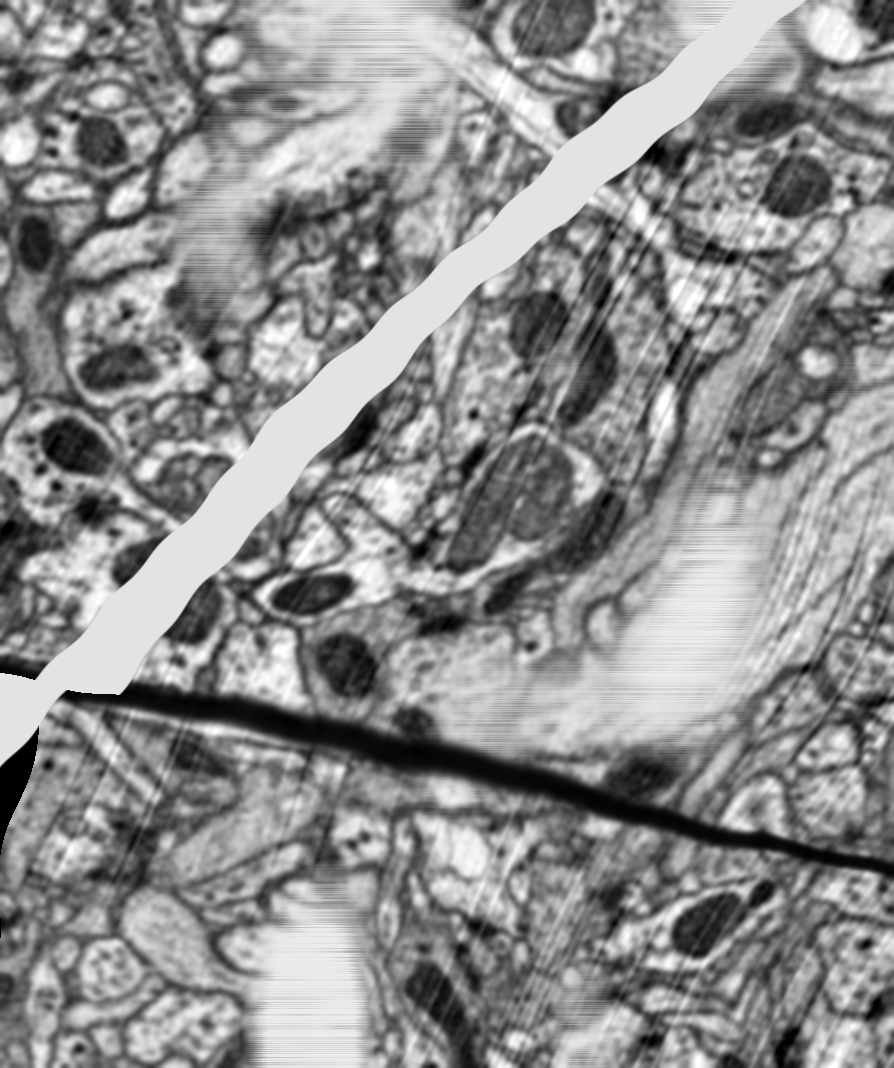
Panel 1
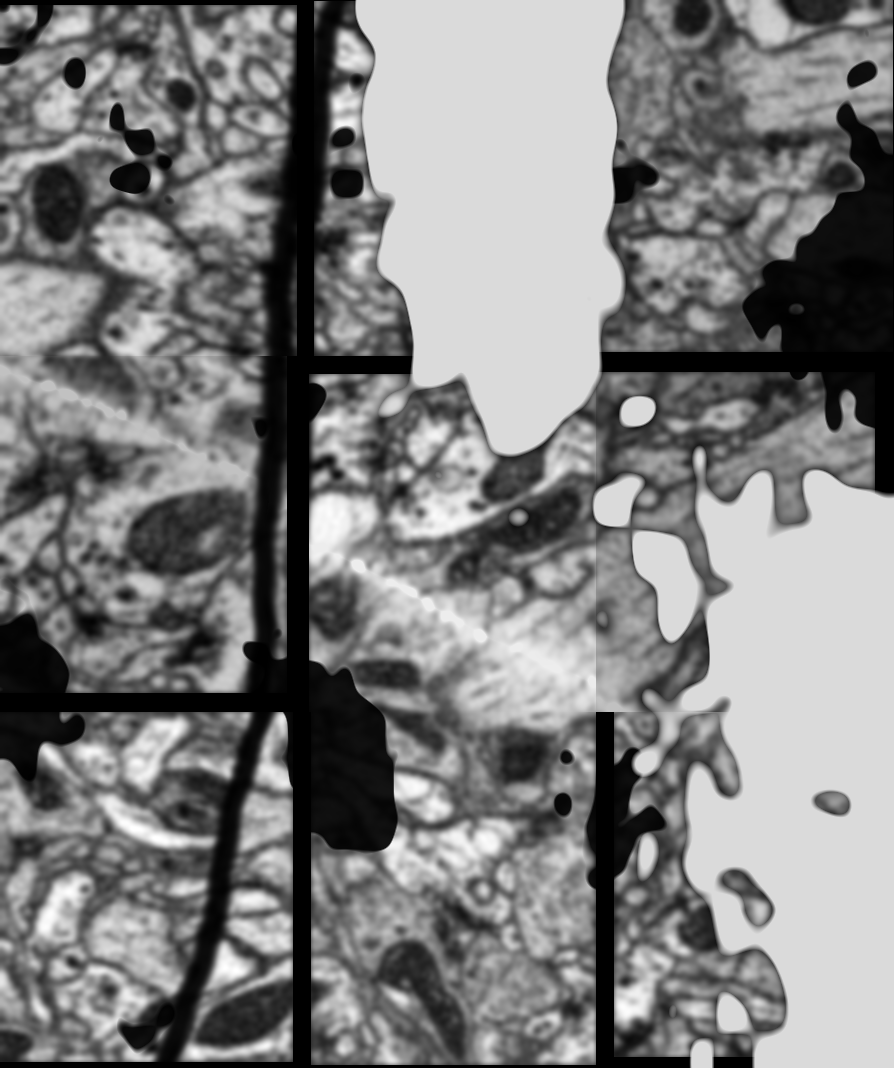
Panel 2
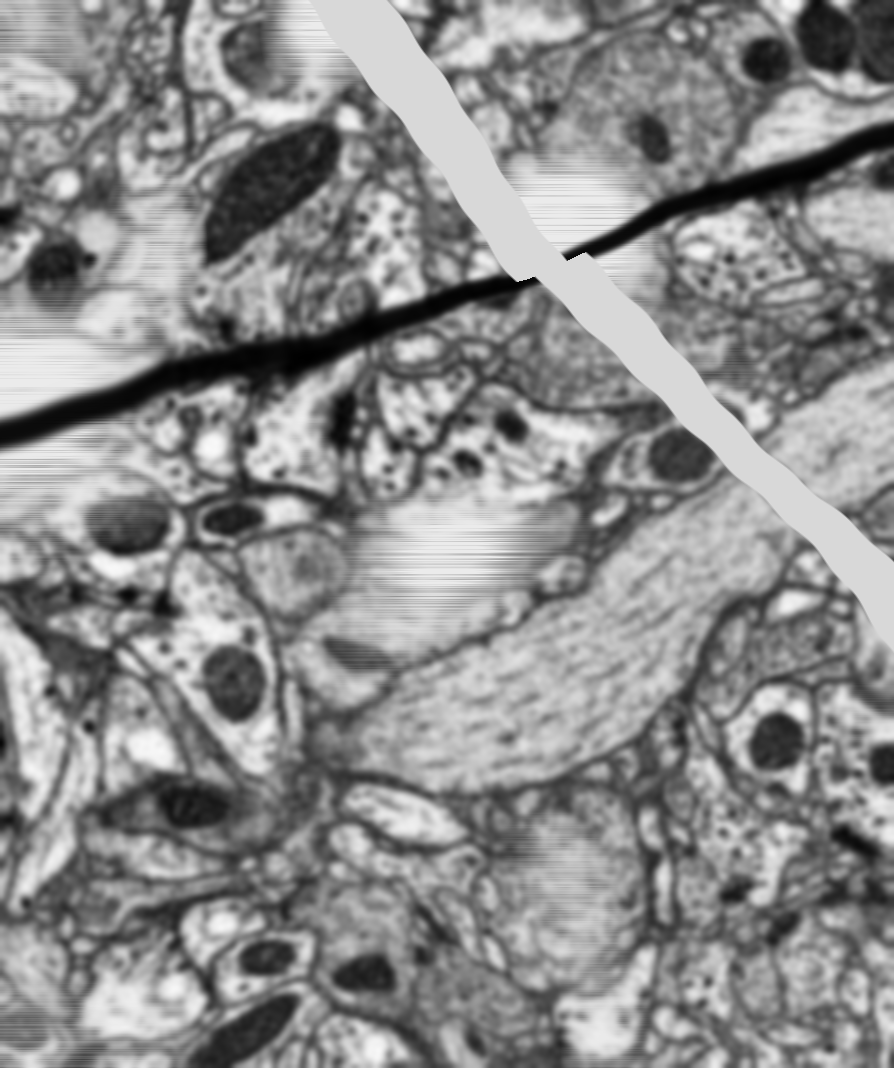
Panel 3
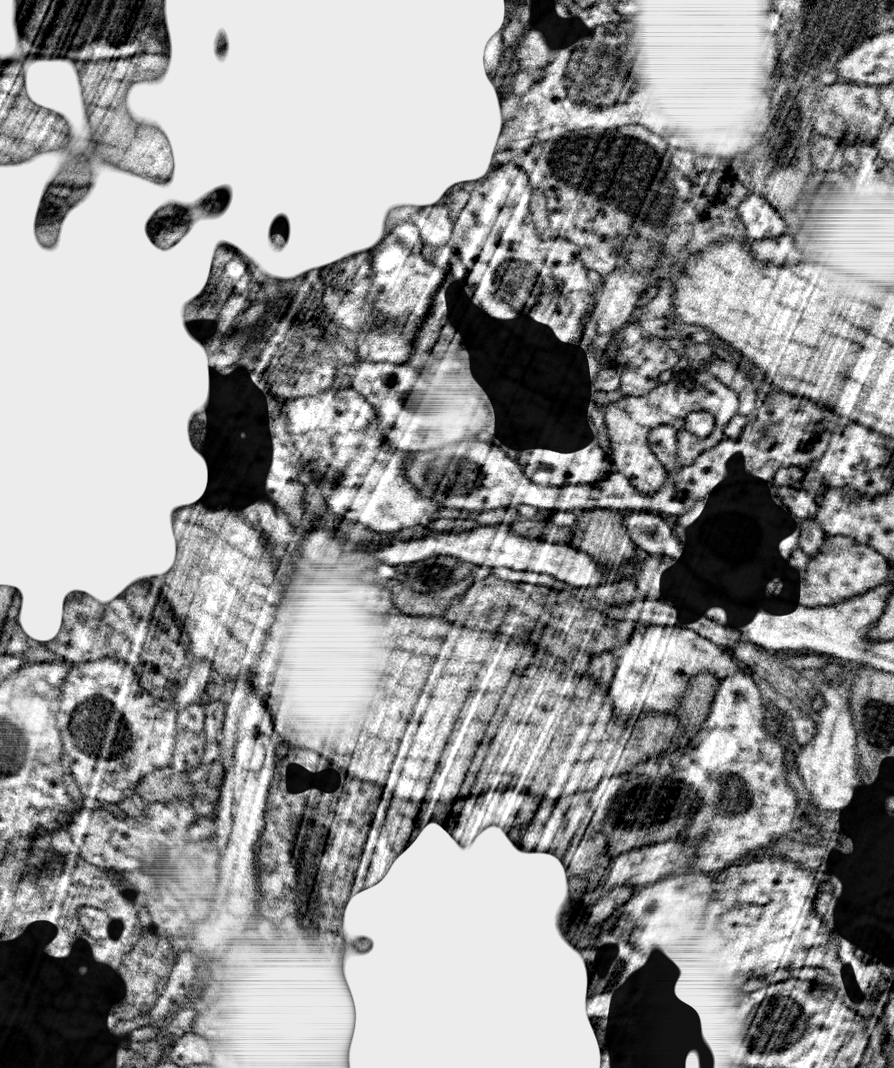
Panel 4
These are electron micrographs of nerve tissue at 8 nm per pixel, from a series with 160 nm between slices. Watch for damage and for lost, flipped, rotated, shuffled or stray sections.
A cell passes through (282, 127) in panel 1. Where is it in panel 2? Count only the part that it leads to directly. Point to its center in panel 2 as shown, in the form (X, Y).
(236, 141)

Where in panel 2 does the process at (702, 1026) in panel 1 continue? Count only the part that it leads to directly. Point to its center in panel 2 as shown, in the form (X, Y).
(692, 1009)

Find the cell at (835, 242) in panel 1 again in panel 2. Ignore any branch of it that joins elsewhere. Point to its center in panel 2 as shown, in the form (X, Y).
(772, 208)

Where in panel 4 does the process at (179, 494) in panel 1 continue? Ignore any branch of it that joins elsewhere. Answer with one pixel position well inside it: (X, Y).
(627, 422)

